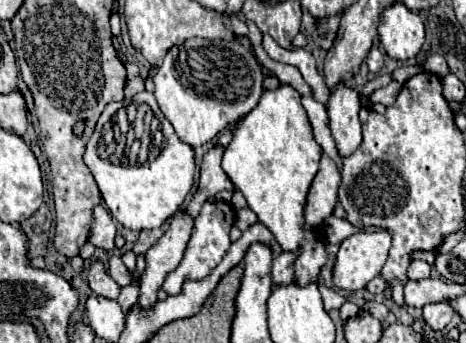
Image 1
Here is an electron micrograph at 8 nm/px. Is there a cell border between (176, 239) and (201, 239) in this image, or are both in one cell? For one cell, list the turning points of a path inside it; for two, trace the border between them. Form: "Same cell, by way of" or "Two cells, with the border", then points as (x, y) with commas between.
Two cells, with the border (162, 288), (166, 275), (178, 267), (184, 256), (186, 245), (192, 234), (194, 218)

